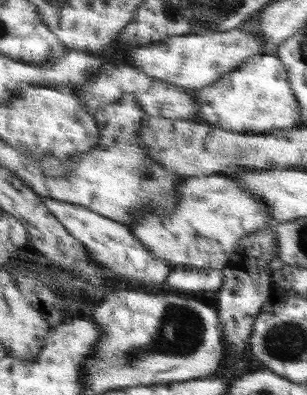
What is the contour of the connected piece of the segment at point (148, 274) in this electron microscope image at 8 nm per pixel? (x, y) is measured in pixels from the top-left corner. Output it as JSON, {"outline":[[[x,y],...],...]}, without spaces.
{"outline":[[[41,197],[42,204],[46,205],[50,214],[58,222],[64,225],[64,228],[76,239],[86,246],[90,257],[99,264],[107,266],[116,275],[138,279],[144,283],[162,283],[167,280],[173,271],[172,263],[166,258],[154,255],[132,231],[128,225],[115,222],[113,219],[102,217],[93,210],[72,204],[71,202],[62,202],[50,197]]]}

